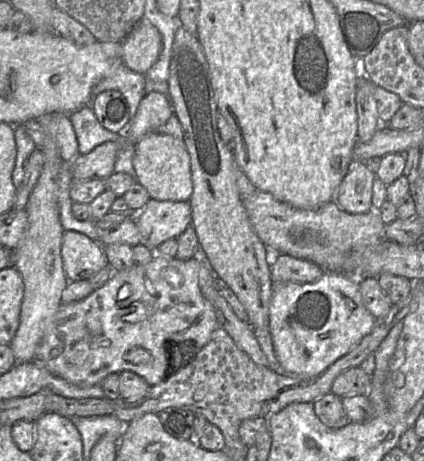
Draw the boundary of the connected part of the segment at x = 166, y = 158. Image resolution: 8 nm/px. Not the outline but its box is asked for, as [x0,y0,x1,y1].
[133,132,192,201]

